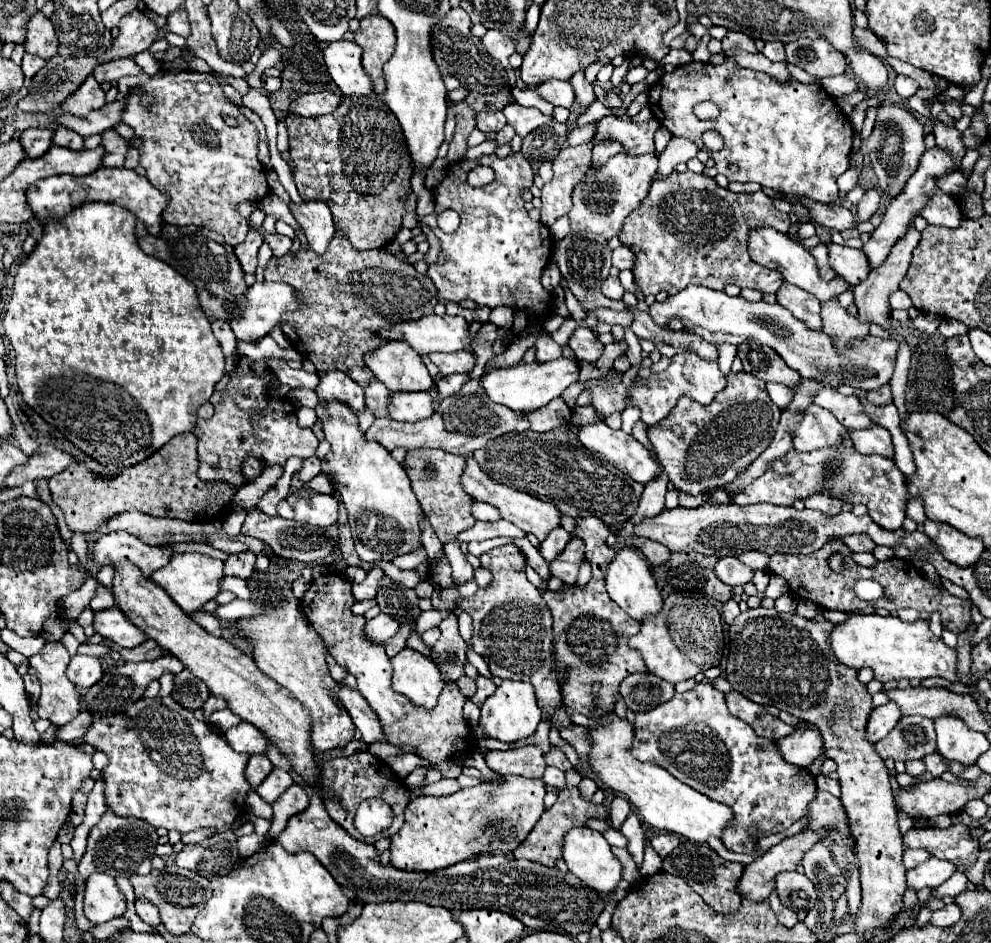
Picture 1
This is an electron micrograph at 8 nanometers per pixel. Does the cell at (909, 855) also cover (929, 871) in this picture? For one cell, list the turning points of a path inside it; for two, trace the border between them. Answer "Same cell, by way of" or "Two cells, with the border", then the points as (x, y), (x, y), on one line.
Two cells, with the border (907, 870), (913, 870), (914, 868), (916, 868), (916, 866), (919, 866), (920, 864), (927, 862), (930, 858), (933, 857)

